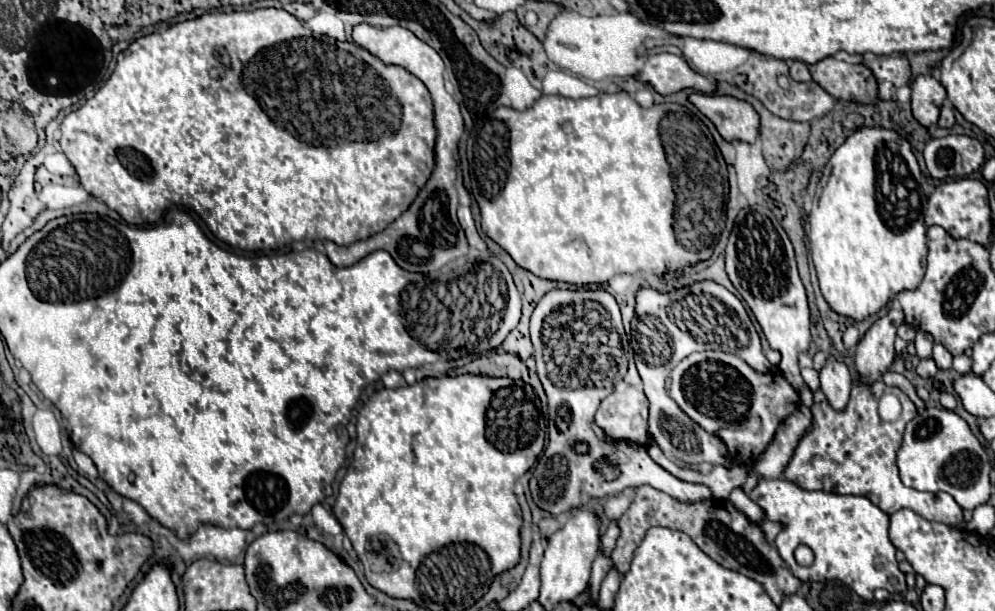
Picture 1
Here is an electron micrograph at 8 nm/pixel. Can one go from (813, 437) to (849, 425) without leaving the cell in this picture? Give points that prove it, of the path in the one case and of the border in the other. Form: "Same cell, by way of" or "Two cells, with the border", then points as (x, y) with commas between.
Same cell, by way of (842, 418)

